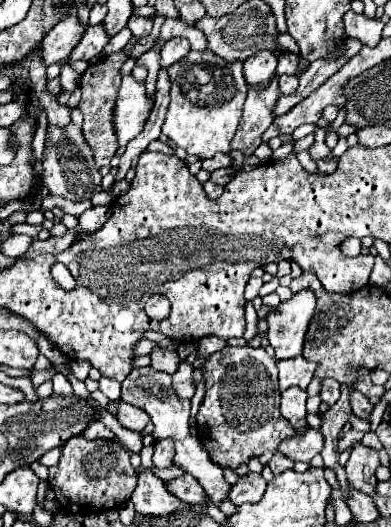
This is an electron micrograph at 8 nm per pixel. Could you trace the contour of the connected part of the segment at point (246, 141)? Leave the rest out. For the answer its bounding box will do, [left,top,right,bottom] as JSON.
[232,77,280,155]

